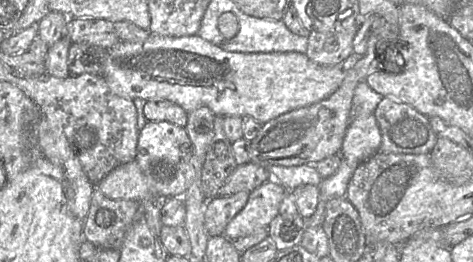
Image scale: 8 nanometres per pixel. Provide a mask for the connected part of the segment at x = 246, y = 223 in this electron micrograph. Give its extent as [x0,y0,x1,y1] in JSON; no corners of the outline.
[224,180,288,241]

